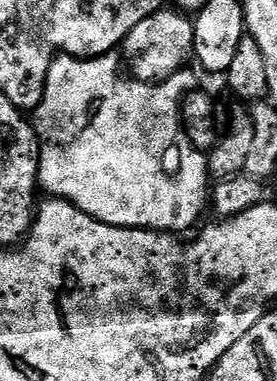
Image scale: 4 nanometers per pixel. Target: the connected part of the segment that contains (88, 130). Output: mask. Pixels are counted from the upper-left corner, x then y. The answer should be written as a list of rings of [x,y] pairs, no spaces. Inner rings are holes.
[[[114,53],[100,55],[97,59],[76,59],[73,55],[62,55],[55,58],[45,81],[41,103],[34,111],[35,131],[39,141],[38,182],[39,188],[53,198],[66,199],[84,213],[104,224],[114,227],[140,228],[142,230],[182,233],[192,228],[199,219],[204,205],[208,203],[210,184],[209,160],[207,154],[195,146],[188,137],[181,123],[182,101],[199,86],[198,79],[190,69],[177,71],[165,83],[146,83],[130,75],[122,76],[121,58]]]

